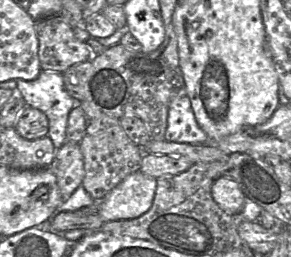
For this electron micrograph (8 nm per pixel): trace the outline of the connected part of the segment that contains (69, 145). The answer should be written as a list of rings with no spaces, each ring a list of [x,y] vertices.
[[[65,142],[56,150],[48,169],[55,175],[60,195],[66,201],[82,185],[84,178],[84,161],[79,143]]]

